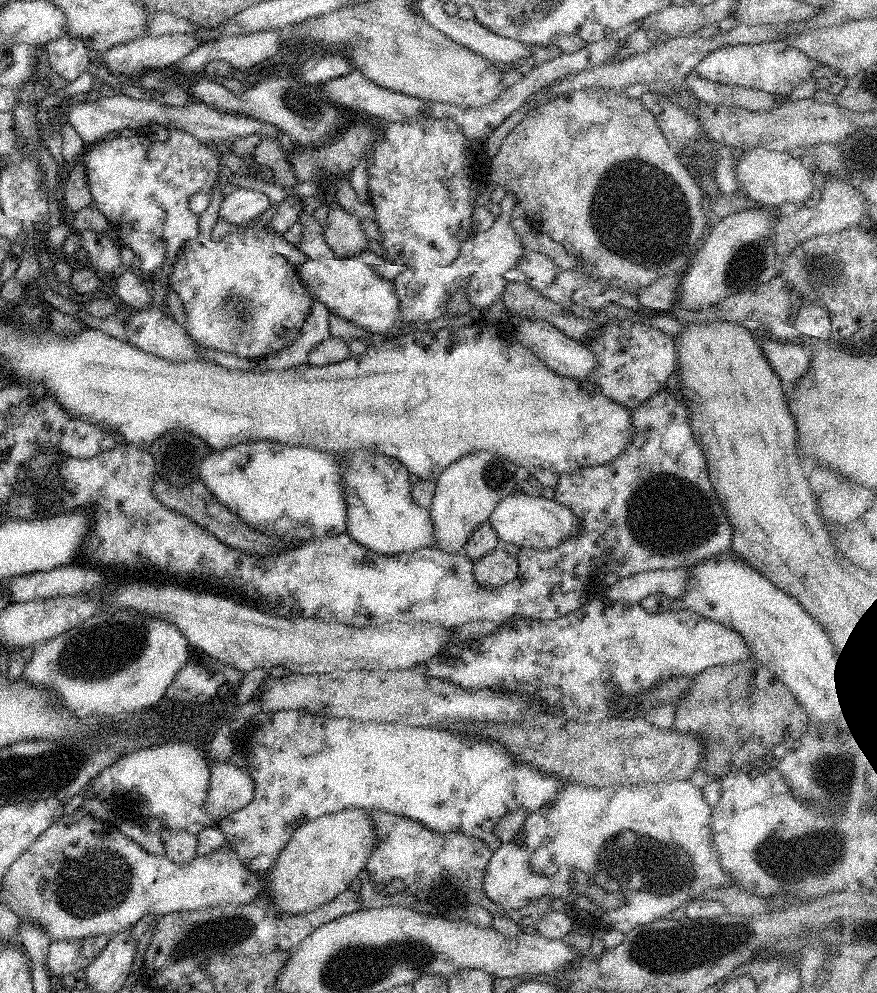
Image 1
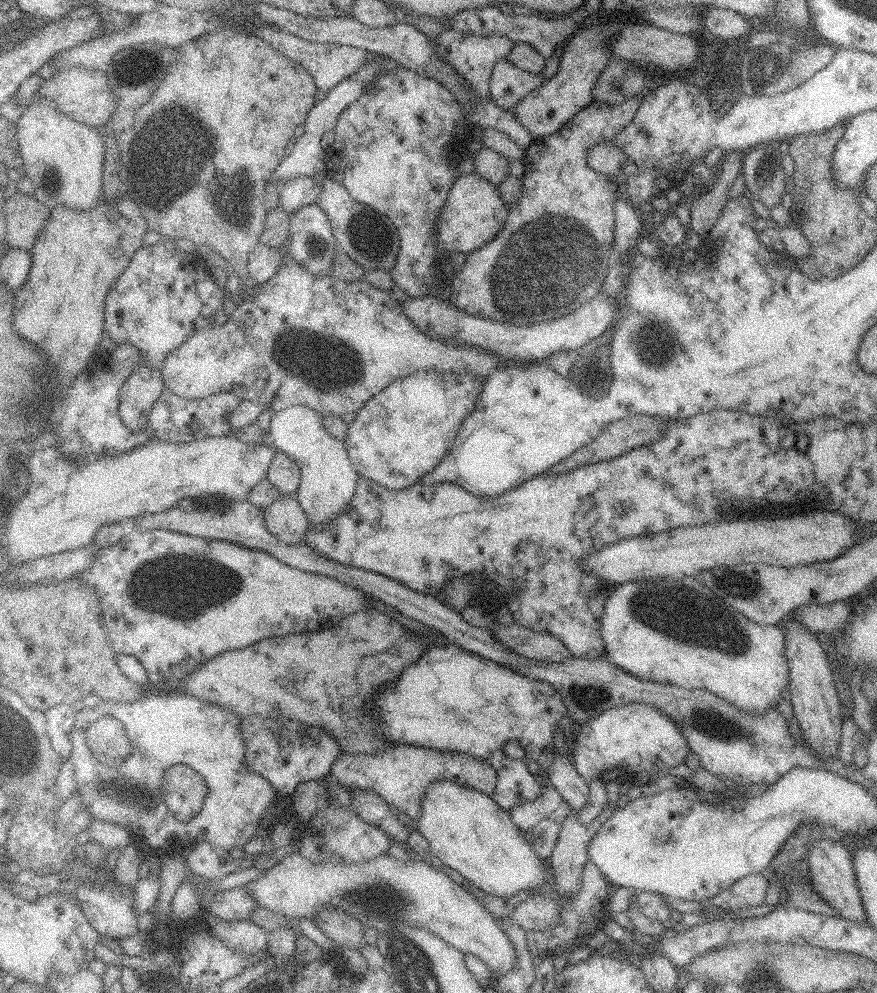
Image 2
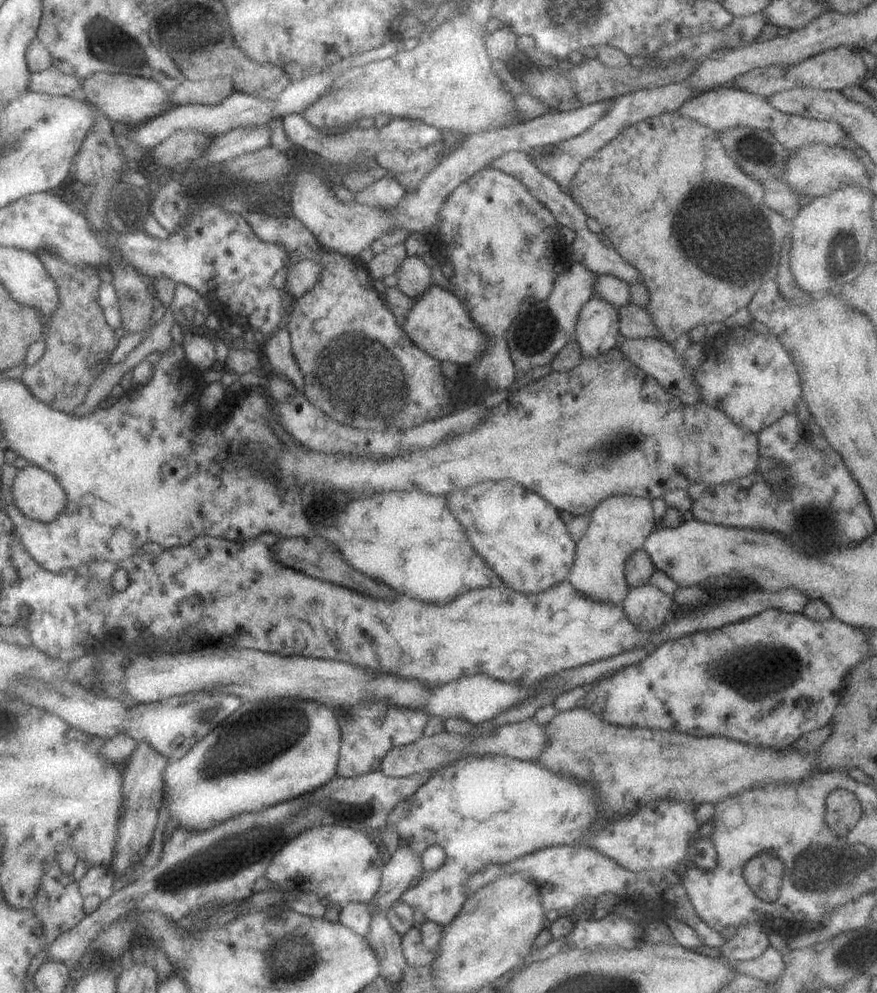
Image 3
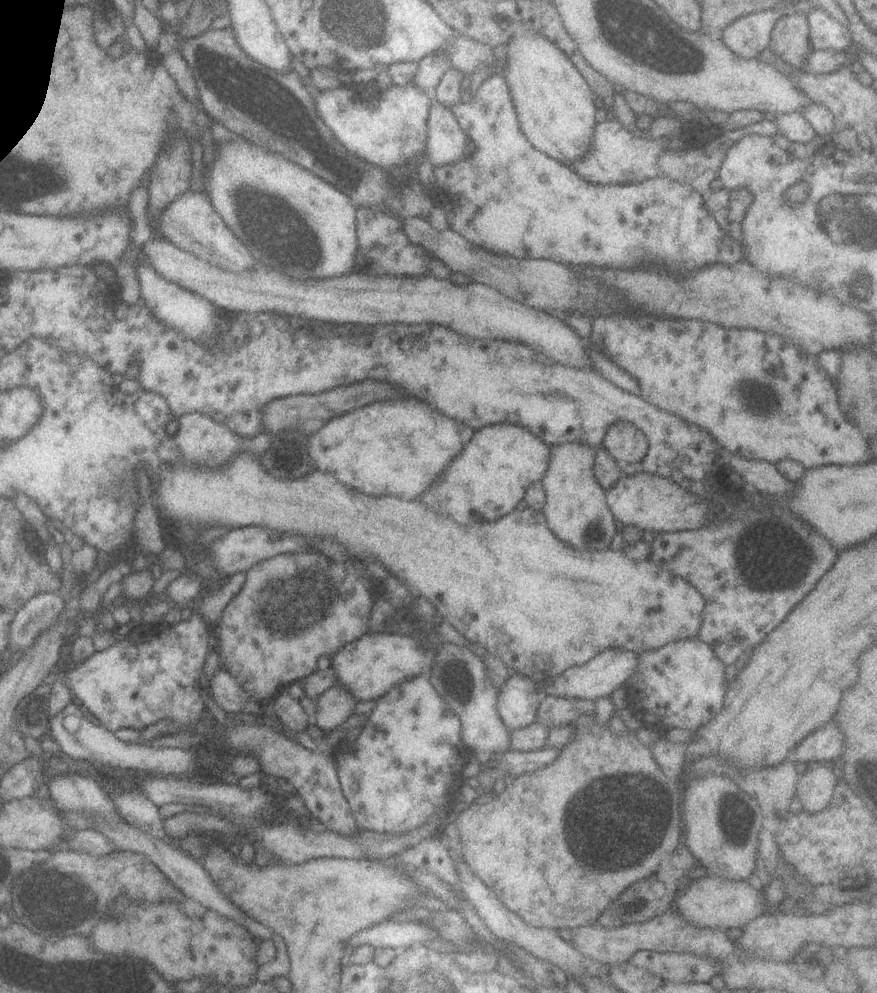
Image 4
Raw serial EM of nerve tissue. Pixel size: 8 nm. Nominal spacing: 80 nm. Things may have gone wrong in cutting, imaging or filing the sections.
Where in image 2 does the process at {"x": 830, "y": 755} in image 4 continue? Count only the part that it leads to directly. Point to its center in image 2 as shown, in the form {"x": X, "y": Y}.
{"x": 16, "y": 268}

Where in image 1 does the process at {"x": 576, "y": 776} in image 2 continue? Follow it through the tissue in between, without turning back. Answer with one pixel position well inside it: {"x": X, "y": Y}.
{"x": 228, "y": 788}

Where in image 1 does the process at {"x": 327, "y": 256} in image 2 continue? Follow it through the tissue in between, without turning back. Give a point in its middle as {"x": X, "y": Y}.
{"x": 483, "y": 287}

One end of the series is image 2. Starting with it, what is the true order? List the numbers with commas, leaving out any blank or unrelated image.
2, 3, 4, 1

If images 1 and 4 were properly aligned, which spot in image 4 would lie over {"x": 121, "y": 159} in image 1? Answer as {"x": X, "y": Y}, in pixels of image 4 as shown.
{"x": 109, "y": 700}

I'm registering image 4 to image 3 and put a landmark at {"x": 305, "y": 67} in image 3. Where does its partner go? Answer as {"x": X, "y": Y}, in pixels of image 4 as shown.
{"x": 174, "y": 890}

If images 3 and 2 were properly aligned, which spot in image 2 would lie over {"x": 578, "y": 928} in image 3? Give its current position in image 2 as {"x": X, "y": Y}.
{"x": 377, "y": 831}

